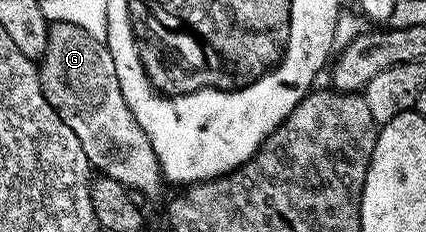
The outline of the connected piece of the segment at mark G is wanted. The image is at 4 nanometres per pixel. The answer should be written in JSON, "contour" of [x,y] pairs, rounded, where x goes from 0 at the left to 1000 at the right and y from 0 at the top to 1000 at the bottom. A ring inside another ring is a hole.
{"contour":[[[127,99],[115,121],[106,233],[92,254],[92,302],[96,379],[110,435],[134,470],[143,517],[157,539],[167,539],[167,573],[176,573],[176,591],[185,591],[185,608],[195,625],[195,659],[204,659],[211,707],[225,733],[230,720],[230,741],[284,784],[312,832],[333,823],[340,841],[373,836],[383,759],[373,694],[364,677],[364,642],[354,625],[345,573],[326,539],[326,522],[317,522],[317,504],[289,418],[284,353],[279,332],[270,332],[270,263],[244,181],[214,159],[214,142],[164,99]]]}

